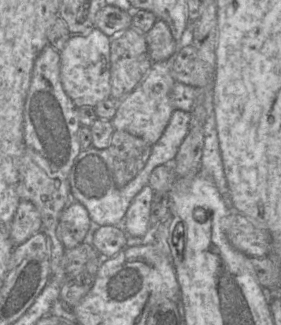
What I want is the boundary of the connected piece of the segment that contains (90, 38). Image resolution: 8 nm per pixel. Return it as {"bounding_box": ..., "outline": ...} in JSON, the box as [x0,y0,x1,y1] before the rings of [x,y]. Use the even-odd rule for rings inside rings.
{"bounding_box":[60,27,111,108],"outline":[[[97,27],[82,34],[73,34],[60,51],[60,78],[66,94],[77,108],[95,107],[111,97],[111,38]]]}

